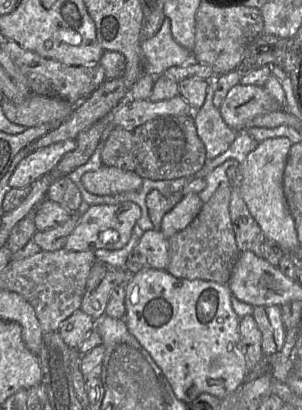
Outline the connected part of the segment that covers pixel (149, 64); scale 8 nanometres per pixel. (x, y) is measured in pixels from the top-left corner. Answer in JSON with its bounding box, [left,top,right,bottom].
[140,17,197,76]

